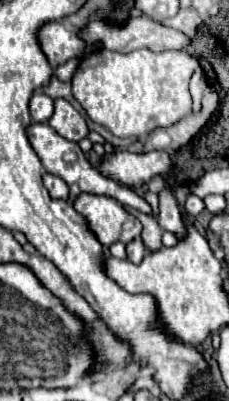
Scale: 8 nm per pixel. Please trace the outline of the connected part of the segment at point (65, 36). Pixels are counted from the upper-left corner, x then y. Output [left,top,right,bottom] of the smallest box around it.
[40,21,86,67]

